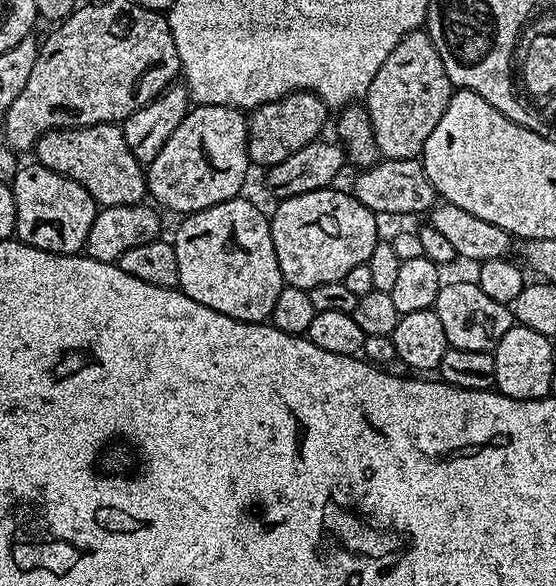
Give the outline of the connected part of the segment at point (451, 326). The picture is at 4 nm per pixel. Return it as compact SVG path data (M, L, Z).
M475 281L445 282L436 298L434 310L438 313L438 321L442 321L448 346L454 349L495 352L498 341L502 341L502 337L506 337L506 333L514 325L511 306L493 301L489 295L482 293L480 284Z

